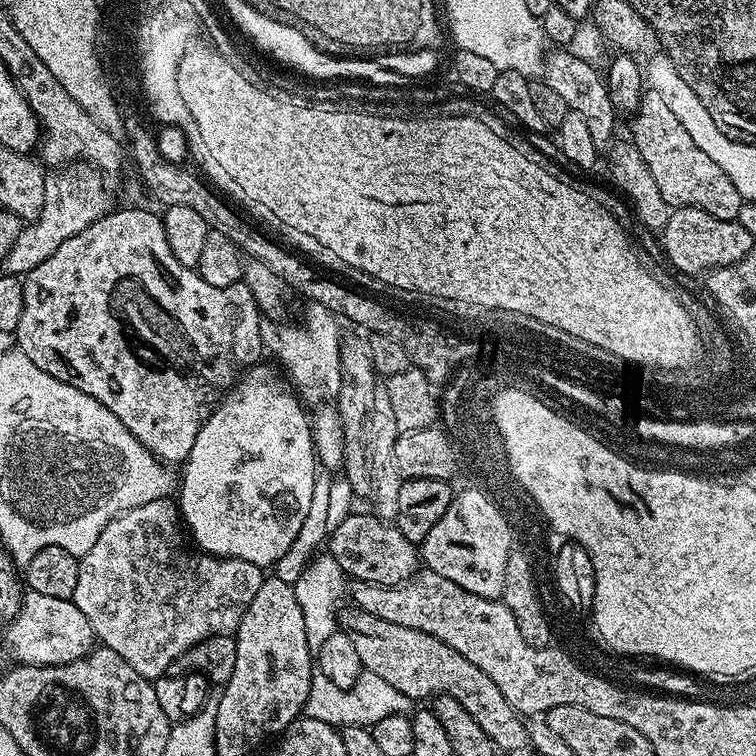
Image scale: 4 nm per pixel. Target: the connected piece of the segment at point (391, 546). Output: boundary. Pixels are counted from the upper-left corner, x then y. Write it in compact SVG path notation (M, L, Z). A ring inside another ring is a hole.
M375 514L348 516L335 521L326 540L326 552L338 562L345 577L378 586L394 586L415 576L422 564L417 545L402 536L395 523L380 519Z

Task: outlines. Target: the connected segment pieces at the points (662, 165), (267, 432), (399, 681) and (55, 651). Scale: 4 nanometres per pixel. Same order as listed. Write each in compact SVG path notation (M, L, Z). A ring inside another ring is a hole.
M645 91L631 120L630 140L638 148L638 153L642 154L643 161L658 185L659 193L662 198L666 198L668 205L672 208L706 210L706 214L714 214L714 218L723 220L735 220L741 215L740 207L745 207L746 202L738 194L734 182L730 182L722 166L713 162L694 143L694 138L686 134L682 122L678 122L673 111L662 102L662 94Z
M264 362L257 363L241 375L240 379L228 389L223 400L213 408L208 420L198 430L198 438L194 438L194 446L190 450L187 460L183 461L184 481L179 481L178 492L180 488L180 500L178 507L185 525L192 524L192 536L195 547L201 552L208 553L209 556L234 556L238 560L245 560L251 564L256 564L260 569L267 569L269 566L281 560L290 550L290 546L295 540L301 539L308 522L308 511L310 502L317 494L318 485L316 485L316 468L318 461L316 452L312 448L312 425L310 423L309 413L302 407L302 401L295 391L286 383L285 377L281 375L275 367L267 368Z
M348 606L344 613L339 613L338 624L347 632L350 642L354 642L361 669L390 682L390 686L406 694L409 701L424 700L437 694L449 696L462 702L462 710L466 710L466 714L470 714L470 718L474 718L474 722L486 730L499 751L501 748L504 752L520 752L524 747L529 747L525 721L510 706L510 702L502 698L502 690L494 686L490 674L474 666L474 662L462 658L462 654L446 646L446 642L417 628L398 626L394 622L386 622L386 618L374 618L374 614L366 614L355 606Z
M37 592L25 593L18 614L9 621L7 628L6 646L20 664L69 664L87 656L96 644L89 619L72 600L47 597Z

